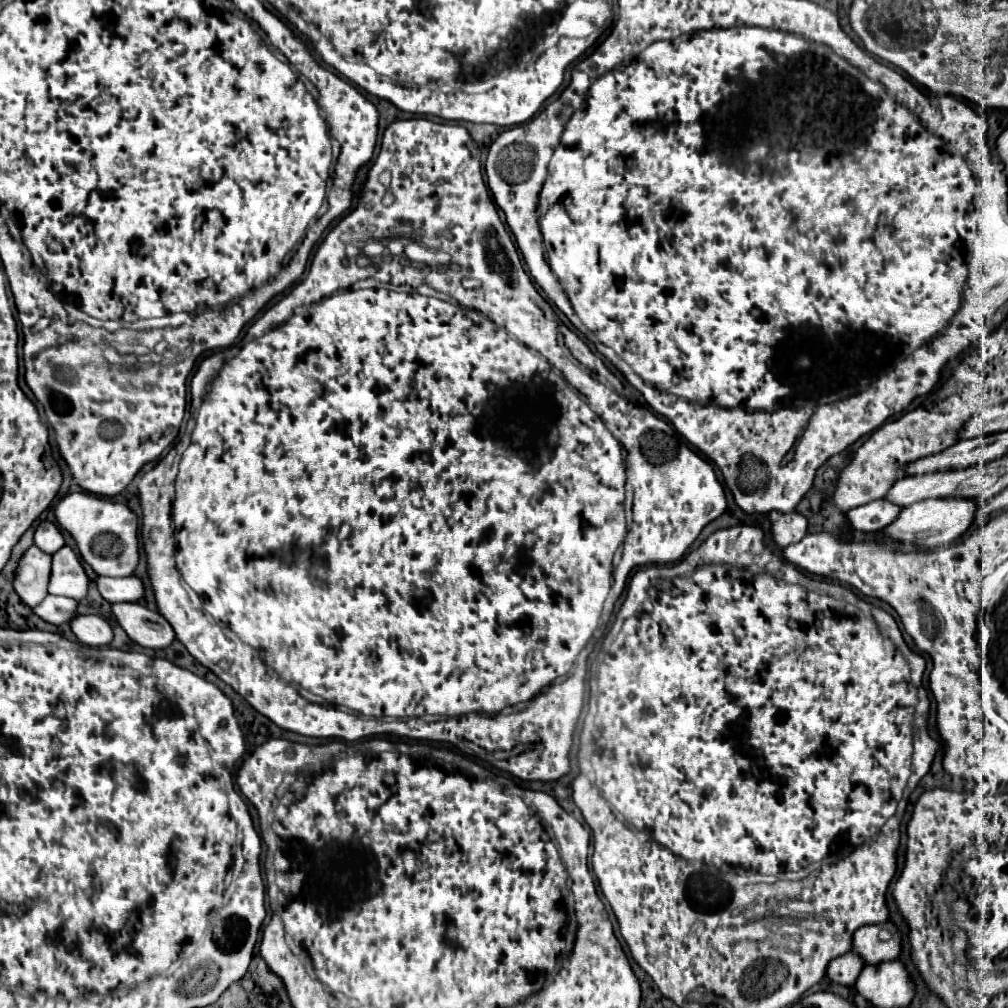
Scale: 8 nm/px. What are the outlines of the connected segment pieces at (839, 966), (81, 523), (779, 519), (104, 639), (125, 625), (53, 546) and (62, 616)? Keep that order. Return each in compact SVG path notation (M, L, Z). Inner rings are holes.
M846 953L842 957L836 957L828 963L826 969L826 977L838 985L846 985L852 987L856 981L856 975L860 975L864 963L860 963L860 959L856 959L856 955Z
M70 493L56 507L56 521L76 541L82 559L98 573L108 577L128 577L138 565L138 521L122 503L110 503L90 493Z
M772 511L768 515L768 519L770 519L772 539L782 549L792 543L798 543L808 533L808 521L804 517L800 517L796 511L792 511L788 515L780 515L778 511Z
M78 615L70 621L72 633L90 647L104 647L112 641L110 625L98 615Z
M114 603L112 613L128 637L148 649L164 649L174 641L174 631L166 619L140 603Z
M40 521L38 527L36 527L36 533L34 533L34 543L44 553L52 555L52 553L56 553L64 545L64 537L62 537L60 529L54 523Z
M48 595L40 605L34 607L34 613L38 617L42 617L46 623L62 625L62 623L68 623L74 617L74 613L76 613L76 601L68 599L68 597Z

